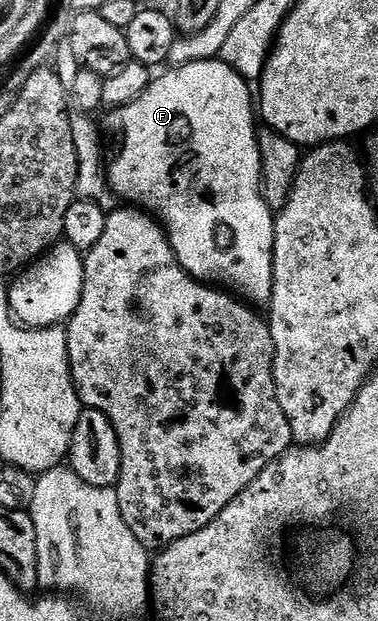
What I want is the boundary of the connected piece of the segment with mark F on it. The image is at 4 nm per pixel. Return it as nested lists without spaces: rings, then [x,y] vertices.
[[[220,58],[195,61],[182,67],[169,67],[162,70],[158,75],[161,76],[158,79],[156,76],[150,82],[149,88],[138,99],[109,113],[109,127],[114,131],[113,139],[117,142],[117,148],[113,151],[113,160],[108,160],[107,163],[109,188],[117,195],[118,200],[152,215],[161,224],[179,265],[183,265],[183,269],[191,278],[198,279],[201,283],[208,283],[218,289],[224,289],[246,304],[268,304],[273,295],[273,246],[275,245],[273,225],[275,213],[267,205],[261,192],[261,158],[257,144],[259,123],[255,118],[254,92],[252,95],[249,92],[250,84],[247,80]]]

